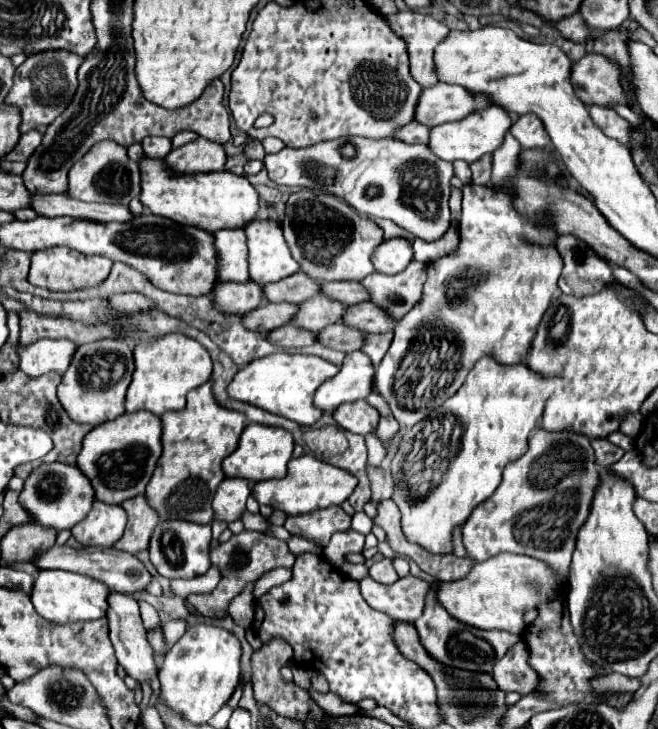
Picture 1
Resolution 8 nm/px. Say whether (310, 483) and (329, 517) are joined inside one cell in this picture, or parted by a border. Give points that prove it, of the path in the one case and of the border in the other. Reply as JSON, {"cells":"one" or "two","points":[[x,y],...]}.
{"cells":"two","points":[[288,515],[303,515],[307,512],[319,511],[323,508],[328,508],[334,505],[341,505]]}

